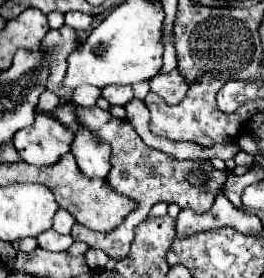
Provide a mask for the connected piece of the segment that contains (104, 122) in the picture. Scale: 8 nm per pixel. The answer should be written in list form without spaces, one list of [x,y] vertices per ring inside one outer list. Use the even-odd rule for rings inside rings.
[[[63,104],[63,106],[57,106],[53,112],[49,112],[49,116],[59,120],[71,132],[77,132],[79,128],[87,128],[97,138],[109,142],[111,148],[113,148],[111,150],[113,168],[111,168],[109,176],[107,176],[107,182],[117,194],[123,194],[129,200],[137,202],[137,208],[131,210],[131,214],[125,216],[125,220],[111,232],[95,232],[95,230],[89,230],[83,224],[75,222],[73,230],[71,230],[73,238],[81,240],[81,242],[87,242],[91,248],[105,250],[109,256],[127,256],[129,254],[131,242],[135,238],[135,228],[141,222],[147,220],[147,214],[149,214],[153,204],[167,202],[167,204],[177,204],[179,208],[189,208],[195,214],[207,214],[211,210],[211,206],[213,206],[213,200],[215,200],[217,192],[221,192],[221,188],[223,188],[223,184],[227,180],[227,172],[225,170],[215,170],[209,160],[205,160],[205,162],[203,160],[199,160],[199,162],[177,160],[177,158],[173,158],[173,156],[169,156],[165,152],[149,148],[139,138],[139,134],[135,132],[135,128],[127,120],[119,120],[119,118],[111,116],[111,112],[105,112],[101,108],[81,108],[81,106],[73,106],[73,104]],[[197,170],[207,176],[207,182],[203,182],[199,186],[193,186],[187,180],[187,174],[197,172]]]

